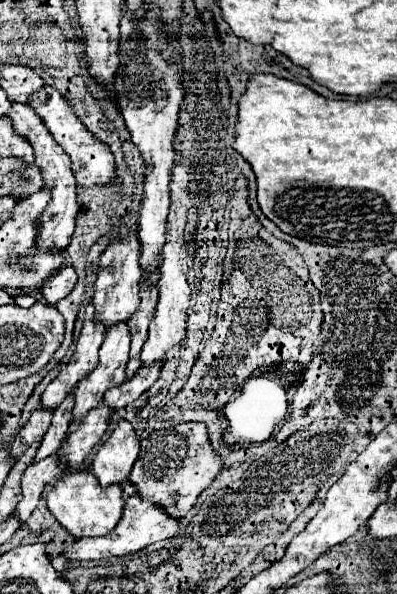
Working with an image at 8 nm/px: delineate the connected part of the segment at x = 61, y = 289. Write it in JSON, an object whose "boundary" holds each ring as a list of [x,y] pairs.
{"boundary":[[[65,265],[61,269],[57,269],[49,279],[45,279],[45,283],[41,285],[41,295],[45,297],[45,301],[49,305],[55,305],[59,299],[63,299],[77,283],[77,275],[75,269],[71,265]]]}

